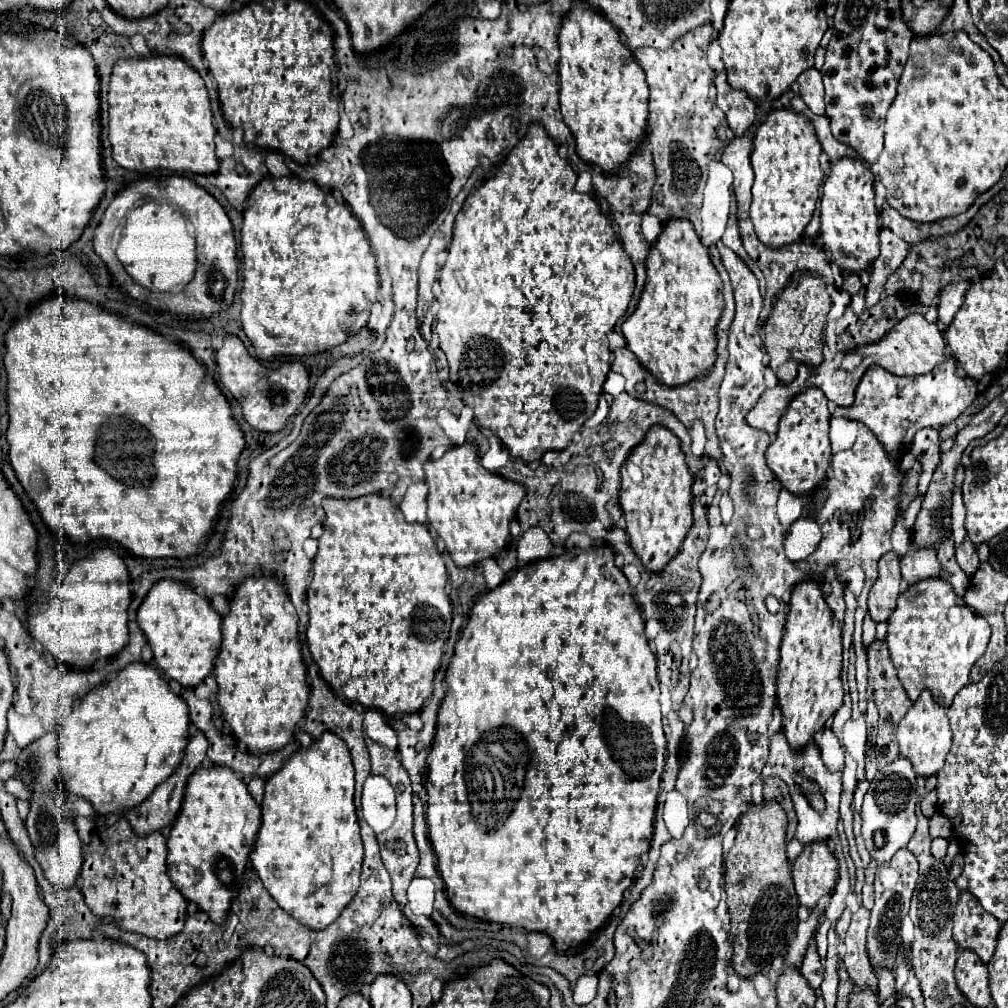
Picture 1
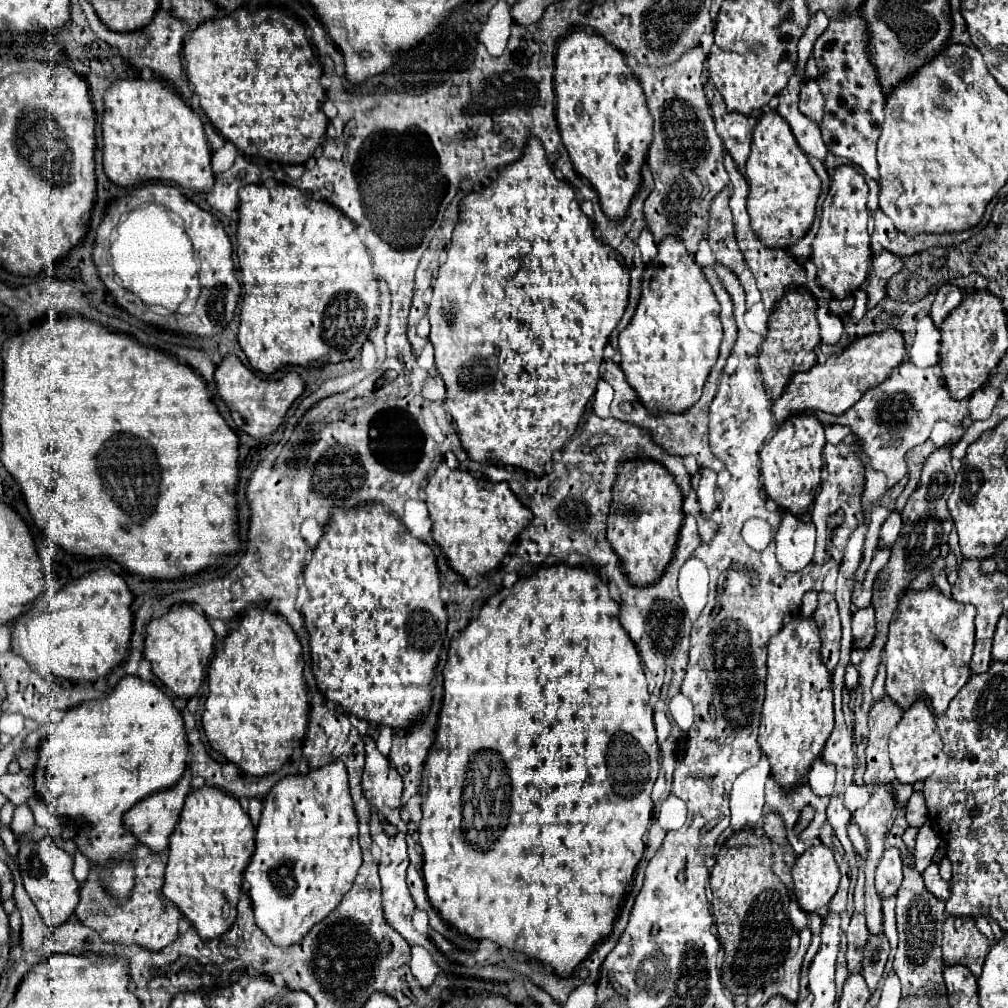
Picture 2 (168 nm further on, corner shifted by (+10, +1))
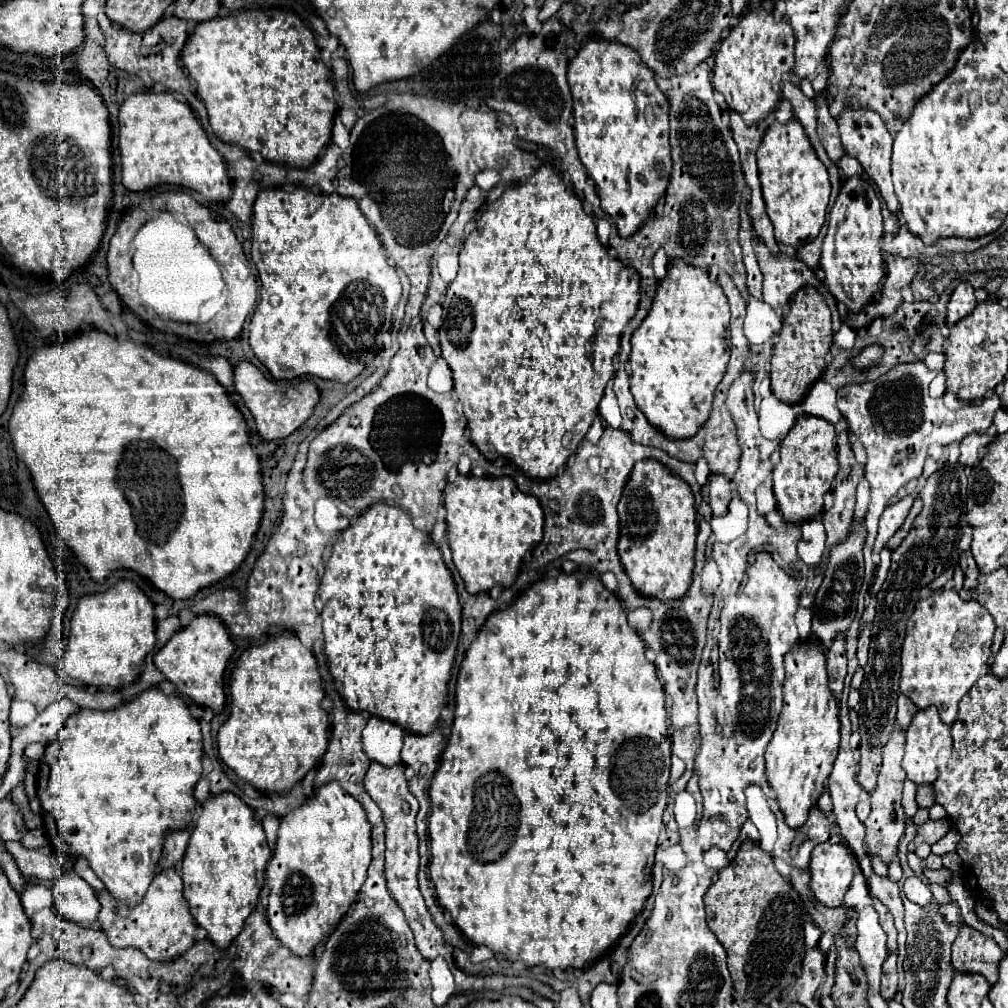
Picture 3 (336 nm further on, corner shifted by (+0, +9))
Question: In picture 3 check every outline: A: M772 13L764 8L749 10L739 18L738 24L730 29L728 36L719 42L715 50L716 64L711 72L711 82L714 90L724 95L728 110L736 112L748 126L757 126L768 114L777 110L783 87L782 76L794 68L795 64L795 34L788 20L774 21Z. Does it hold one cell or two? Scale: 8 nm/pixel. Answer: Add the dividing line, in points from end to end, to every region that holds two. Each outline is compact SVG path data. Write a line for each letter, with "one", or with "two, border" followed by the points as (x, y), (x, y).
A: one

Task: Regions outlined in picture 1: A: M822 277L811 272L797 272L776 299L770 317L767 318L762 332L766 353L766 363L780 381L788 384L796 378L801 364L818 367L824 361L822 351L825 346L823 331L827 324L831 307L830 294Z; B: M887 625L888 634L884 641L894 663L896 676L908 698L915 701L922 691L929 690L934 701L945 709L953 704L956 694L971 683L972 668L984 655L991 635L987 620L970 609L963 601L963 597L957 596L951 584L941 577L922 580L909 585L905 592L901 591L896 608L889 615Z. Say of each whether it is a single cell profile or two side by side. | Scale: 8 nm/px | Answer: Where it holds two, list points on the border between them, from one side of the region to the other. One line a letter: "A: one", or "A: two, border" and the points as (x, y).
A: one
B: one

